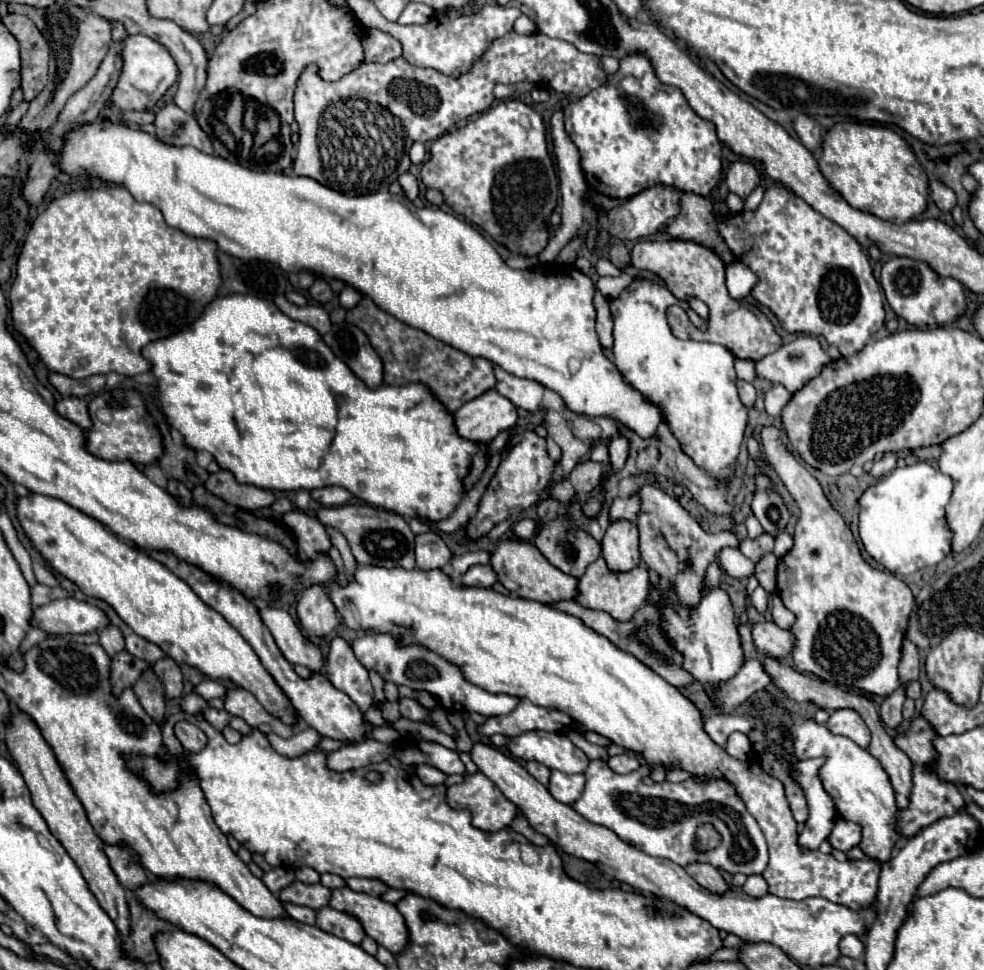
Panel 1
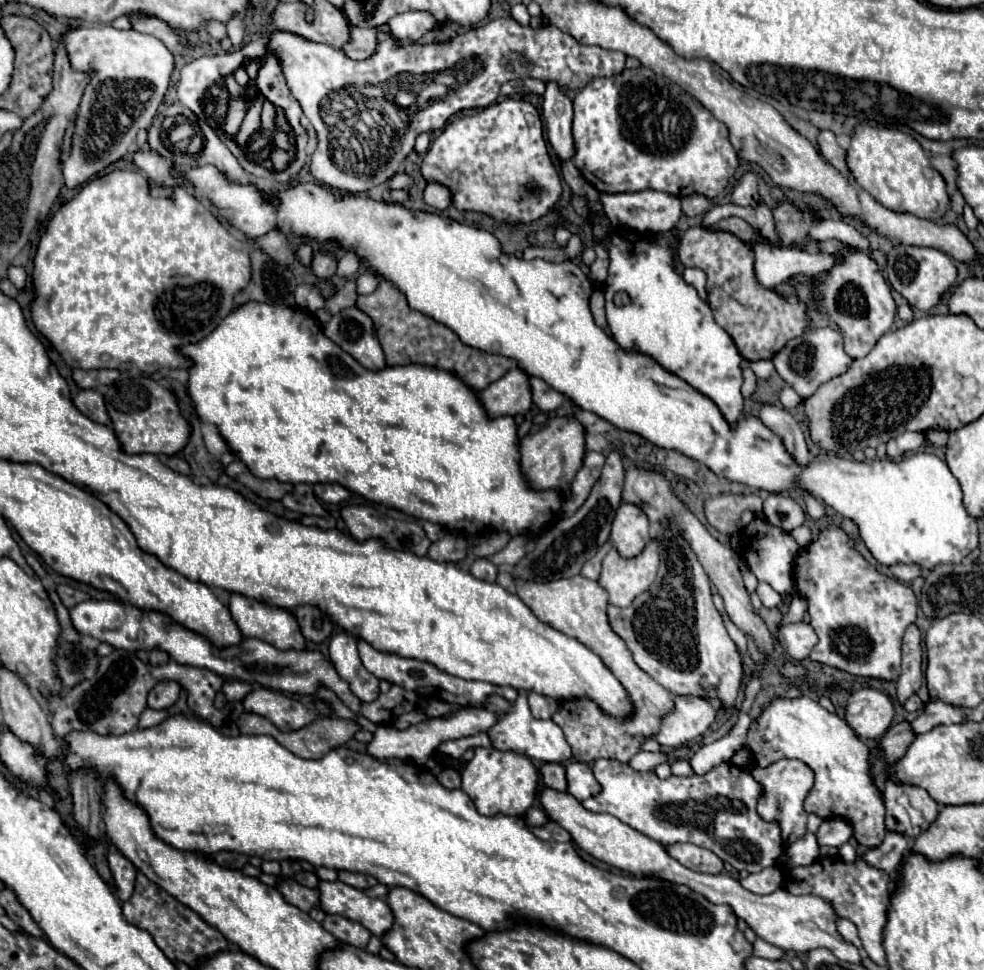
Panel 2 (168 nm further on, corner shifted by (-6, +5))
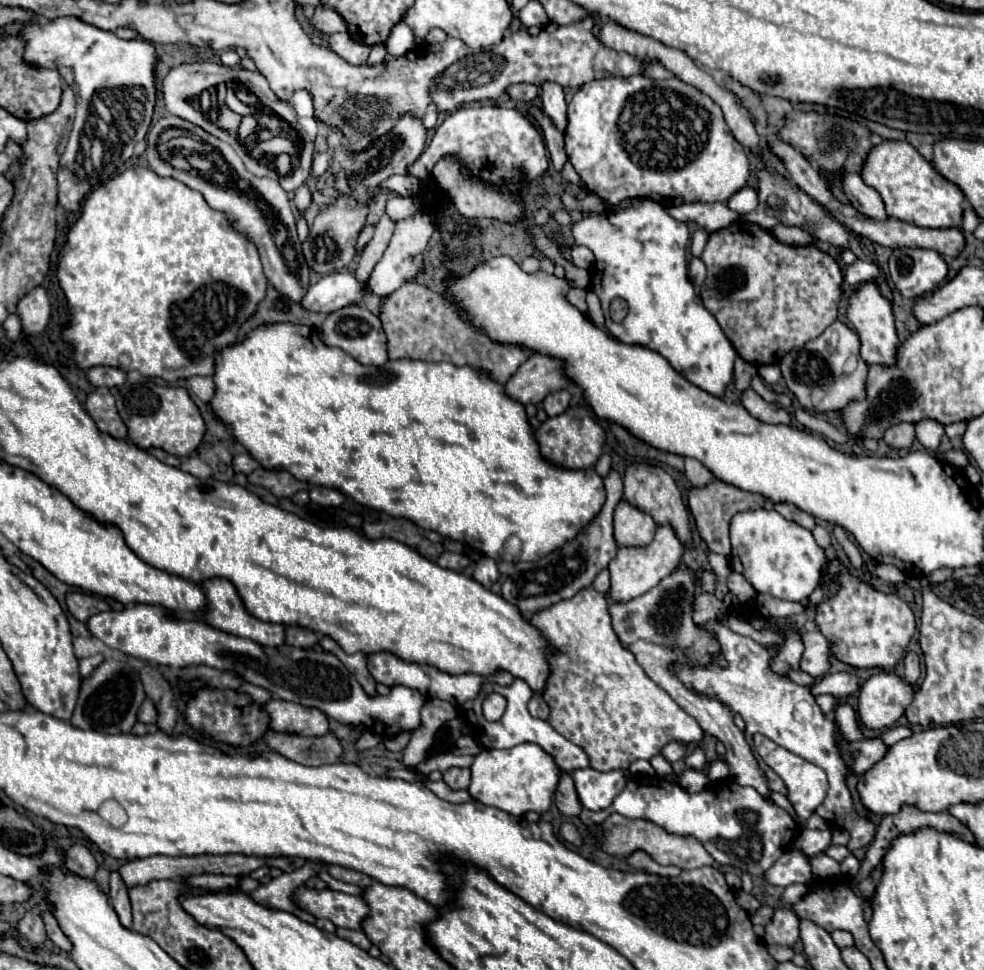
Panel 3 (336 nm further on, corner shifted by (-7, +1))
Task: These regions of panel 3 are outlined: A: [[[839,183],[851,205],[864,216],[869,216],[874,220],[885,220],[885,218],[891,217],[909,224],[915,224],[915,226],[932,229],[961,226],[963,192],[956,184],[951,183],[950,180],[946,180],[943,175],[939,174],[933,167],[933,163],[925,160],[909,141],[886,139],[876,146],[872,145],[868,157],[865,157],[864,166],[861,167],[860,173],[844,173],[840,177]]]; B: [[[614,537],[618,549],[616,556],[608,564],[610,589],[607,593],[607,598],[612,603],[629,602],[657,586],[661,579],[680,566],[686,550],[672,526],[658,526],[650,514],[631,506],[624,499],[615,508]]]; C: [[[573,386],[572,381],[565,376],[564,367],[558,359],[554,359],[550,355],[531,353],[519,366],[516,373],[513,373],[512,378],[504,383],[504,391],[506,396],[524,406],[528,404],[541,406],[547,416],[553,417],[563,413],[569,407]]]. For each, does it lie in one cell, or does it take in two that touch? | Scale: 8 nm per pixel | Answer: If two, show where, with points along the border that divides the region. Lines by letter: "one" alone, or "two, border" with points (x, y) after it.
A: two, border (860, 173), (860, 177), (880, 195), (884, 210), (888, 216)
B: two, border (658, 526), (649, 543), (642, 546), (621, 545), (618, 547)
C: two, border (570, 390), (561, 388), (549, 393), (541, 401), (541, 405)

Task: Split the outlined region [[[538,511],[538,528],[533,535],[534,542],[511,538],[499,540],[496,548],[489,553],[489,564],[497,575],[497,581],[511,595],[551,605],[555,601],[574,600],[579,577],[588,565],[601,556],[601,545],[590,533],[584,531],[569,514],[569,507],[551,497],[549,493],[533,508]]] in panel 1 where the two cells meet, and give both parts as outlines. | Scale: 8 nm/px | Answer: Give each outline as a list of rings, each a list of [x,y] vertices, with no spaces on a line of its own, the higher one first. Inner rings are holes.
[[[549,493],[545,498],[539,500],[539,503],[533,508],[534,510],[538,511],[538,517],[535,515],[538,528],[533,535],[533,544],[551,565],[558,567],[559,571],[572,575],[572,577],[582,577],[588,565],[601,556],[600,542],[573,521],[569,514],[569,507],[565,503],[551,497]]]
[[[515,537],[499,540],[496,548],[489,553],[489,564],[497,575],[497,581],[510,591],[511,595],[519,596],[521,599],[551,605],[555,601],[574,600],[576,597],[579,578],[567,575],[551,565],[529,540]]]

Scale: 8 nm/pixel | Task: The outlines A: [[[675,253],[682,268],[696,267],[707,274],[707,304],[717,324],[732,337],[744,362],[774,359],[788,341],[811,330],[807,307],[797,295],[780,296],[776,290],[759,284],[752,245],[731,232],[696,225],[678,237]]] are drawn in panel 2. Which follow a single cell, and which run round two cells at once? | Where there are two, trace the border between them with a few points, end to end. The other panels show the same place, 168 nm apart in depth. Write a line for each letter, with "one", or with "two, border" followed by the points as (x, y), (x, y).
A: one

